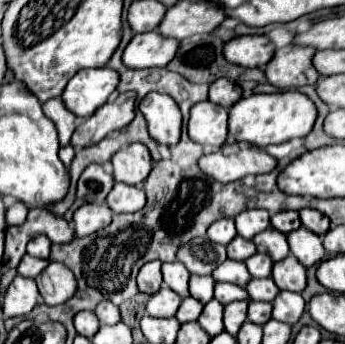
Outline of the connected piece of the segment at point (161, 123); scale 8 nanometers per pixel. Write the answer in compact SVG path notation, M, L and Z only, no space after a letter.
M149 93L141 103L139 103L141 113L147 119L149 125L149 135L167 147L173 147L181 139L181 127L183 127L183 117L177 107L177 103L161 93Z

